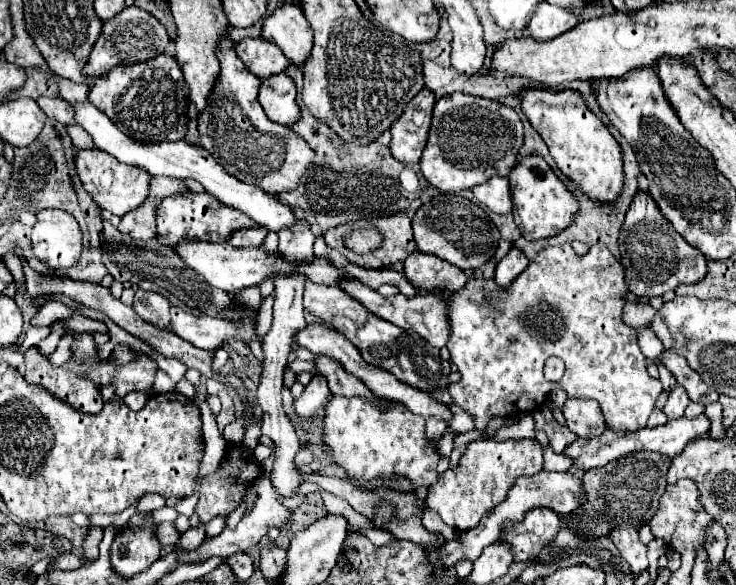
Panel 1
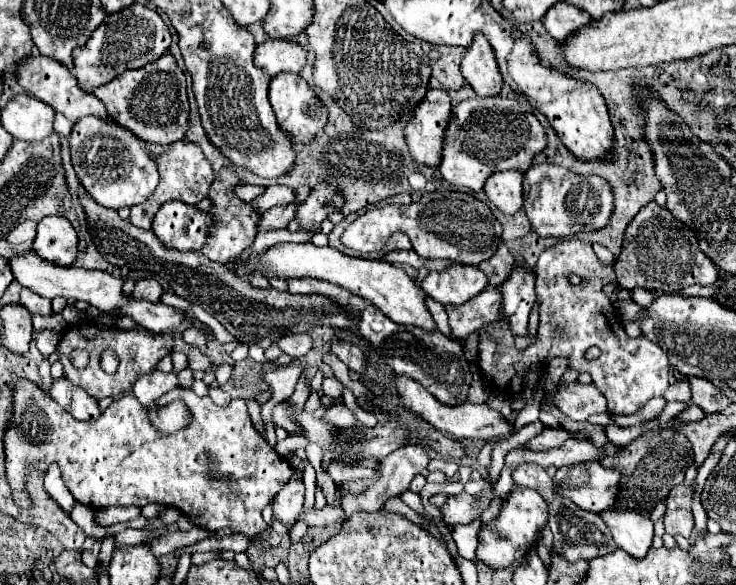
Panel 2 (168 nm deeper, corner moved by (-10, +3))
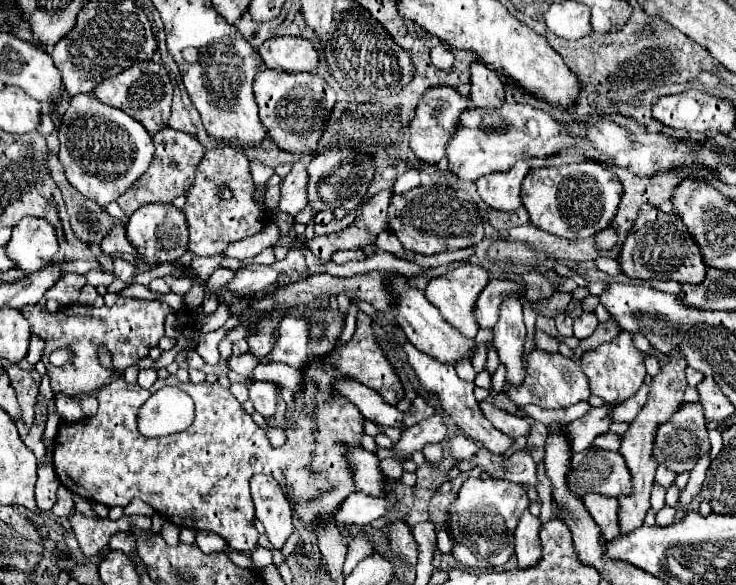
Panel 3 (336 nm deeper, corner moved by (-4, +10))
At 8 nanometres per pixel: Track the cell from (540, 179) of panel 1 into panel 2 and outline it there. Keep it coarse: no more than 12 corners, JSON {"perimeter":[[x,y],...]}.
{"perimeter":[[541,163],[523,175],[539,237],[597,231],[613,193],[597,175]]}

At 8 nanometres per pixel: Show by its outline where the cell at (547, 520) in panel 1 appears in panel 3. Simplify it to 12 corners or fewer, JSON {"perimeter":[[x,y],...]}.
{"perimeter":[[467,478],[447,528],[463,566],[497,568],[529,508],[521,484]]}

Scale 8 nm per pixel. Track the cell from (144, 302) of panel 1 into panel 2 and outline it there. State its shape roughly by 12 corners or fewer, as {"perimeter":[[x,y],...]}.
{"perimeter":[[139,279],[135,299],[159,303],[163,287],[155,279]]}

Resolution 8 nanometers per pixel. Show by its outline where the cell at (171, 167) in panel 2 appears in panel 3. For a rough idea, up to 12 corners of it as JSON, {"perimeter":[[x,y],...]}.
{"perimeter":[[163,128],[147,172],[117,198],[125,216],[169,204],[207,152],[195,136]]}

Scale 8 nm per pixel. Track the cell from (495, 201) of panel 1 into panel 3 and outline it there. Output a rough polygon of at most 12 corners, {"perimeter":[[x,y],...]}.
{"perimeter":[[527,162],[477,180],[483,202],[511,212],[521,206]]}

